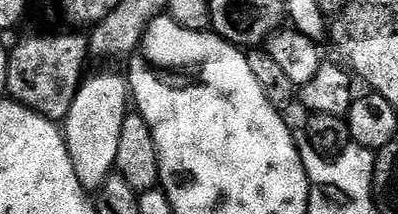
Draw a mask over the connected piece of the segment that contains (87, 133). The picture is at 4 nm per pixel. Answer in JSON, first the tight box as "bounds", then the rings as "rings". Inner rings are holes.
{"bounds":[63,75,129,193],"rings":[[[101,75],[91,80],[88,78],[78,89],[71,111],[63,122],[63,132],[75,175],[86,192],[96,193],[109,178],[109,174],[114,172],[123,119],[128,114],[129,88],[122,76]]]}

